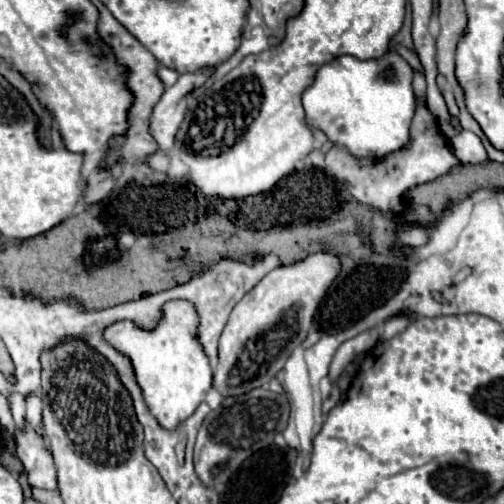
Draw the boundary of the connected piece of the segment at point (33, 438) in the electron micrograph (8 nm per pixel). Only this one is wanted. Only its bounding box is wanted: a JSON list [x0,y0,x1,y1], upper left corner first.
[14,422,56,490]

